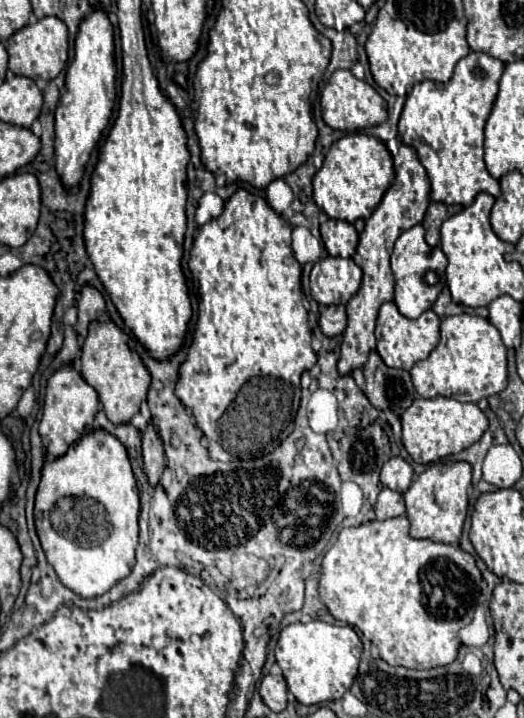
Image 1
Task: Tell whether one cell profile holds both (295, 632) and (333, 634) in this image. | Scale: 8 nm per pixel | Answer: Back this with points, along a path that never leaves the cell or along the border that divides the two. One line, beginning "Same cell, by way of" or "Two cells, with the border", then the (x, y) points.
Same cell, by way of (314, 641)

